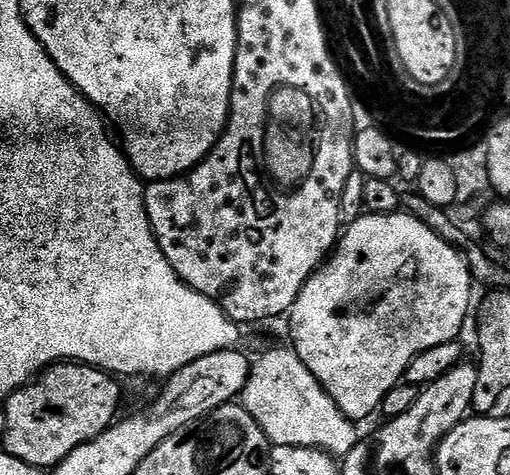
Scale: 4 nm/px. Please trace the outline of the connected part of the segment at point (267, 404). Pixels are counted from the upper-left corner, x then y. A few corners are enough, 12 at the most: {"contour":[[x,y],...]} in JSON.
{"contour":[[291,347],[253,359],[242,403],[269,444],[354,450],[357,425]]}

